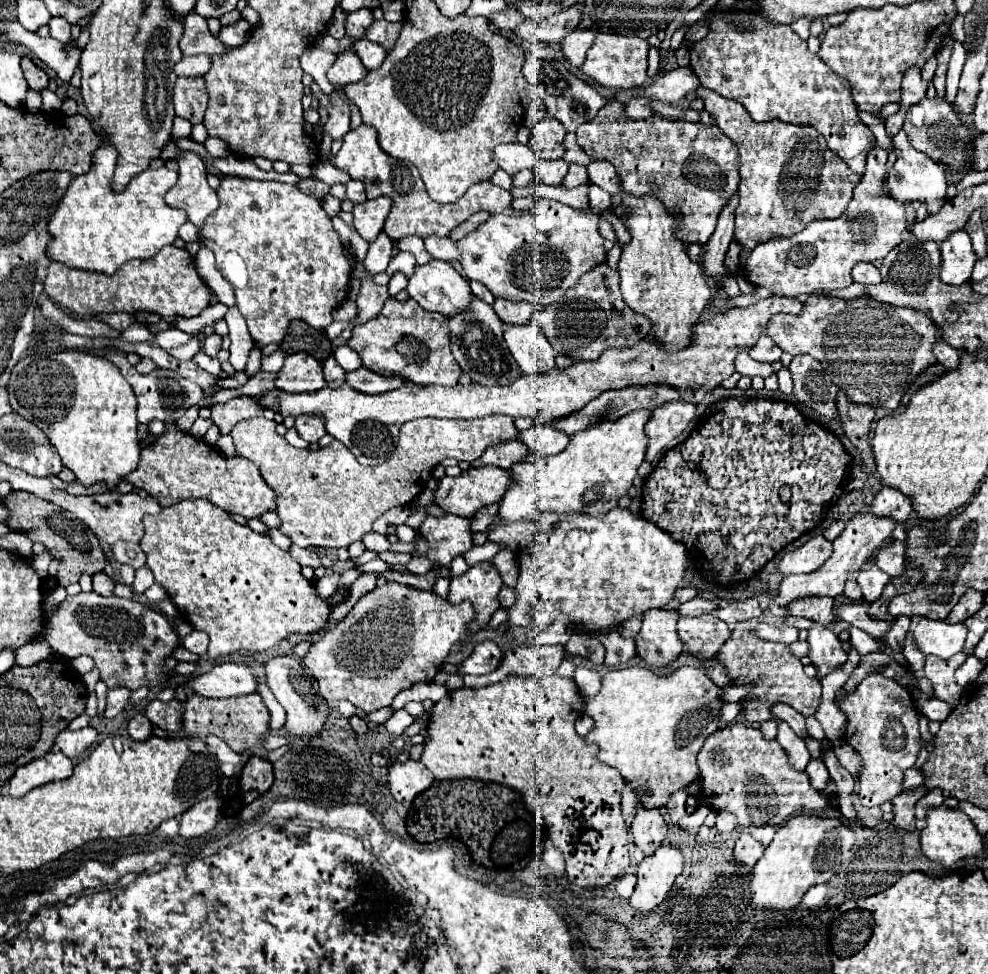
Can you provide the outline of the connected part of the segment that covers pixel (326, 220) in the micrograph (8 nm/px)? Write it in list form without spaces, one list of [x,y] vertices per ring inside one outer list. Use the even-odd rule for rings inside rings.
[[[223,176],[217,196],[221,204],[203,224],[203,246],[215,254],[217,270],[233,286],[237,308],[247,320],[251,338],[259,344],[281,342],[289,322],[295,318],[305,320],[315,330],[325,330],[333,322],[331,312],[335,306],[347,298],[351,262],[321,200],[303,194],[297,184],[239,176]]]

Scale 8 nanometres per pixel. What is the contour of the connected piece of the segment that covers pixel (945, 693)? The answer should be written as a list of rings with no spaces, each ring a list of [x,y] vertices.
[[[955,654],[949,660],[941,660],[935,656],[927,656],[925,660],[925,668],[923,668],[923,676],[929,678],[931,686],[933,686],[933,694],[951,704],[953,708],[957,706],[963,688],[955,682],[955,670],[967,660],[967,654]]]

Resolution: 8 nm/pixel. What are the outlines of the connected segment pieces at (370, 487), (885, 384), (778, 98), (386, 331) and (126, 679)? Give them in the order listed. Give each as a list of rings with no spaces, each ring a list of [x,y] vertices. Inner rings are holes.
[[[493,414],[487,418],[475,418],[475,420],[435,420],[435,418],[421,418],[421,420],[411,420],[401,426],[398,441],[393,454],[391,454],[385,464],[381,466],[361,466],[357,458],[343,446],[343,442],[333,440],[325,448],[295,448],[291,446],[285,436],[277,432],[277,422],[267,420],[267,418],[249,418],[231,430],[231,438],[235,442],[237,456],[247,458],[253,462],[261,478],[275,490],[277,498],[277,514],[281,518],[279,530],[297,546],[301,548],[341,548],[349,546],[357,540],[361,540],[367,532],[371,532],[371,524],[389,508],[393,506],[409,506],[423,490],[427,480],[431,478],[433,468],[445,460],[445,458],[457,458],[457,460],[467,460],[473,462],[477,460],[487,446],[517,438],[517,428],[513,424],[513,418],[507,418],[503,414]]]
[[[823,296],[809,298],[799,316],[773,316],[767,334],[781,350],[793,356],[811,354],[827,364],[827,372],[835,372],[835,386],[845,390],[853,402],[879,404],[891,410],[899,406],[913,378],[935,362],[931,344],[939,338],[939,330],[923,312],[879,304],[869,298],[839,300]]]
[[[751,14],[751,24],[751,30],[735,30],[735,24],[727,18],[713,18],[707,36],[691,44],[691,68],[699,76],[701,86],[743,104],[755,122],[783,120],[791,124],[815,126],[827,138],[827,146],[851,170],[863,174],[865,156],[867,150],[871,150],[871,142],[875,138],[873,132],[857,116],[857,106],[851,98],[851,86],[845,82],[845,78],[837,76],[817,54],[811,54],[807,50],[807,42],[801,40],[789,26],[767,22],[761,14]]]
[[[387,298],[383,310],[375,318],[353,328],[353,336],[347,344],[359,352],[363,366],[387,376],[397,374],[419,386],[455,386],[461,376],[461,368],[449,350],[447,318],[443,314],[423,310],[411,298],[407,302]]]
[[[81,592],[67,596],[46,625],[44,638],[51,648],[67,658],[87,654],[95,660],[101,680],[107,688],[127,686],[135,690],[139,686],[157,686],[167,680],[163,658],[179,646],[179,636],[167,618],[151,606],[117,596],[101,596],[97,592]]]

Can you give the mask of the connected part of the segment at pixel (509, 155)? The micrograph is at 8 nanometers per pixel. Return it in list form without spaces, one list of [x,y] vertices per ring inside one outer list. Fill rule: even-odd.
[[[507,142],[495,146],[495,162],[505,172],[515,174],[523,168],[535,168],[535,162],[539,162],[539,158],[535,158],[535,152],[531,150],[529,144]]]

